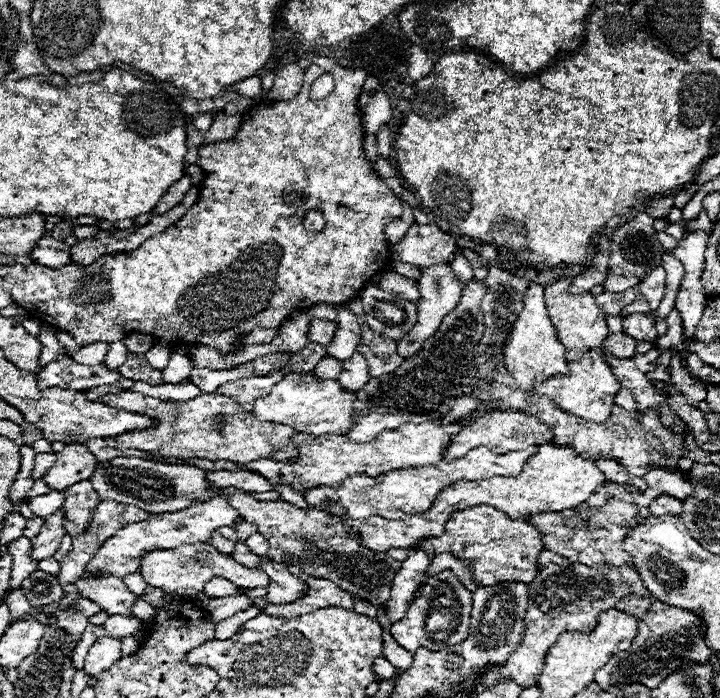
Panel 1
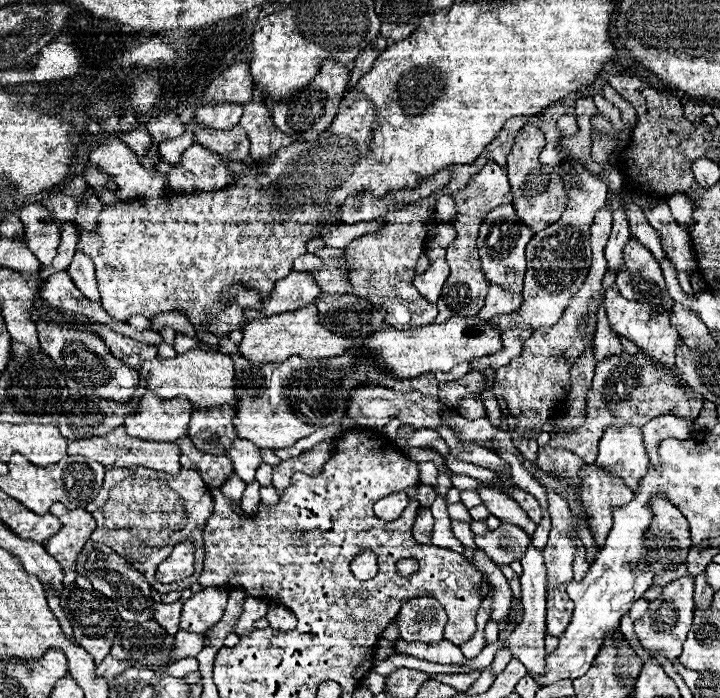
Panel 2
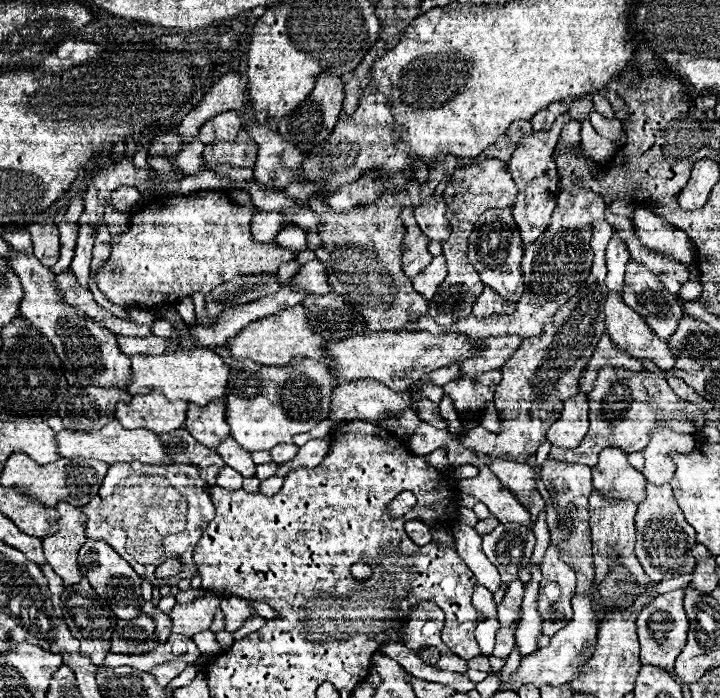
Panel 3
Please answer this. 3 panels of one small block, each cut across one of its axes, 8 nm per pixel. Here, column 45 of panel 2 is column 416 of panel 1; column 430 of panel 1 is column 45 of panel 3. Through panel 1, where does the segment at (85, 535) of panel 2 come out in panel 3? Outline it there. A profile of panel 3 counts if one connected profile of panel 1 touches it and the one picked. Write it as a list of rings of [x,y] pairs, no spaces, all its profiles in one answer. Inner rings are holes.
[[[58,502],[56,510],[60,512],[60,520],[58,520],[60,530],[52,536],[42,538],[42,544],[44,544],[46,562],[64,580],[64,586],[68,586],[68,584],[76,584],[76,580],[82,580],[82,574],[78,572],[76,556],[80,544],[84,544],[86,540],[84,536],[86,516],[78,508],[66,502]]]

